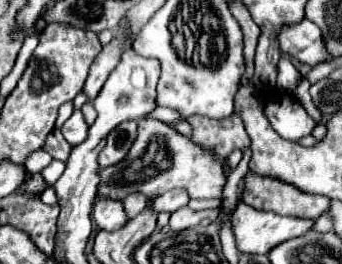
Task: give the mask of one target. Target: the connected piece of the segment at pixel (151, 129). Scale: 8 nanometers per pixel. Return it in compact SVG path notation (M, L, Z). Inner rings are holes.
M143 118L137 122L137 140L127 152L127 158L115 166L99 170L99 194L97 198L123 200L127 194L141 192L147 198L161 196L167 190L179 188L189 194L189 198L221 198L223 186L227 182L227 158L215 158L211 150L195 146L189 136L179 134L173 126L167 126L155 118Z

